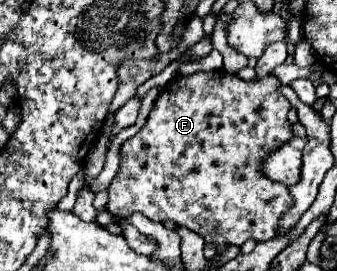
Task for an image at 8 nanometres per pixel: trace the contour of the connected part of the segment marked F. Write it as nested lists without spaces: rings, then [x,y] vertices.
[[[199,71],[199,73],[193,73],[193,75],[177,75],[173,77],[159,93],[159,97],[155,99],[155,105],[145,121],[145,125],[141,127],[141,131],[127,139],[121,147],[121,165],[119,165],[119,171],[115,175],[115,179],[111,181],[109,185],[109,201],[107,201],[107,209],[117,215],[117,217],[129,217],[133,213],[141,213],[145,215],[147,219],[151,221],[175,221],[177,225],[183,225],[191,231],[195,231],[197,235],[201,235],[205,239],[205,243],[213,243],[213,245],[221,245],[221,243],[227,243],[227,245],[237,245],[241,247],[247,239],[255,239],[257,243],[261,241],[267,241],[267,239],[273,239],[275,235],[275,229],[277,229],[277,221],[279,217],[291,207],[291,195],[289,195],[289,189],[281,183],[275,183],[271,179],[267,179],[261,171],[261,161],[271,153],[275,151],[277,147],[281,147],[283,143],[287,143],[293,133],[291,133],[291,123],[287,119],[287,113],[289,113],[291,105],[289,101],[279,93],[279,81],[271,75],[267,75],[265,79],[259,79],[259,81],[243,81],[239,79],[237,75],[233,73],[227,73],[227,71],[211,71],[211,73],[205,73],[205,71]]]

